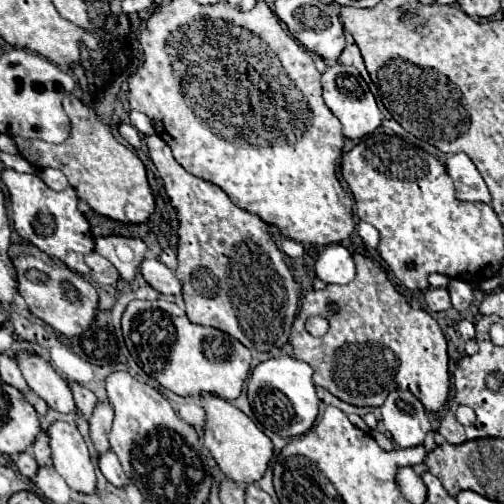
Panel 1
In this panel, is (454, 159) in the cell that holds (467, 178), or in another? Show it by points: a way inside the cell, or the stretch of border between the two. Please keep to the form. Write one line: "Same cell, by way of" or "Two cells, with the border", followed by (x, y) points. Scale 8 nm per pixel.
Same cell, by way of (464, 172)

